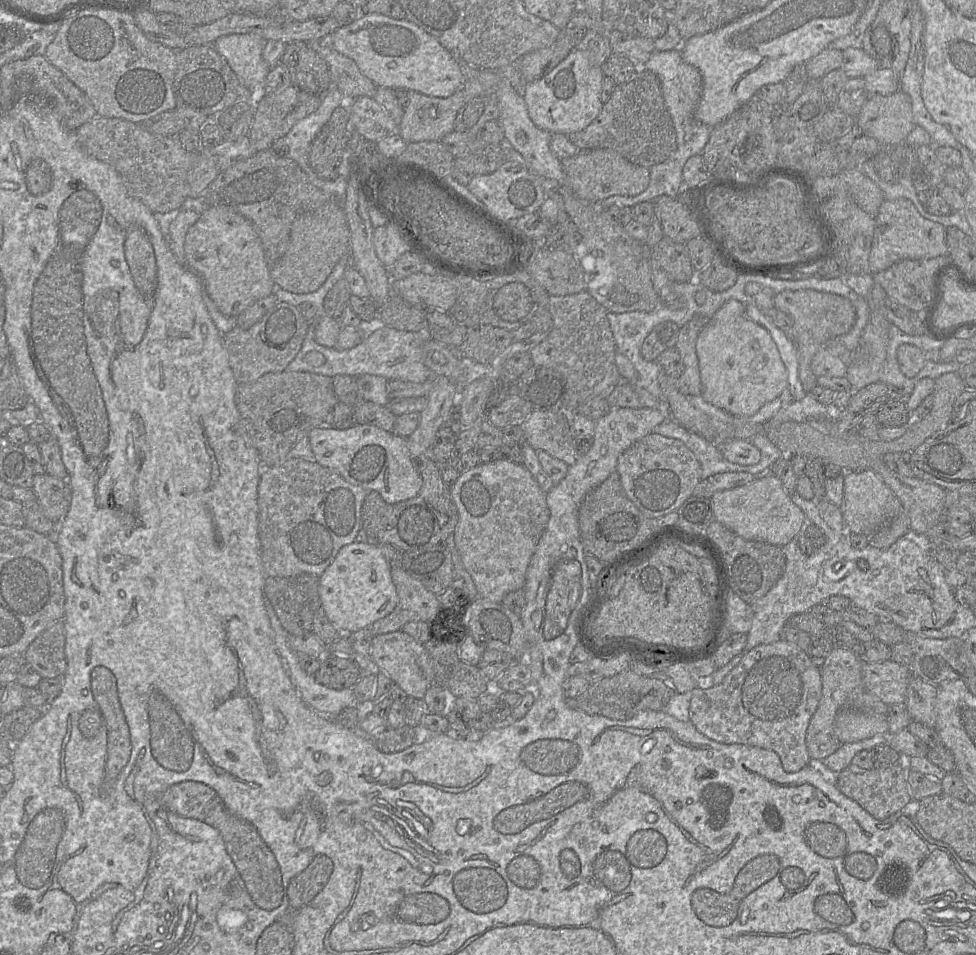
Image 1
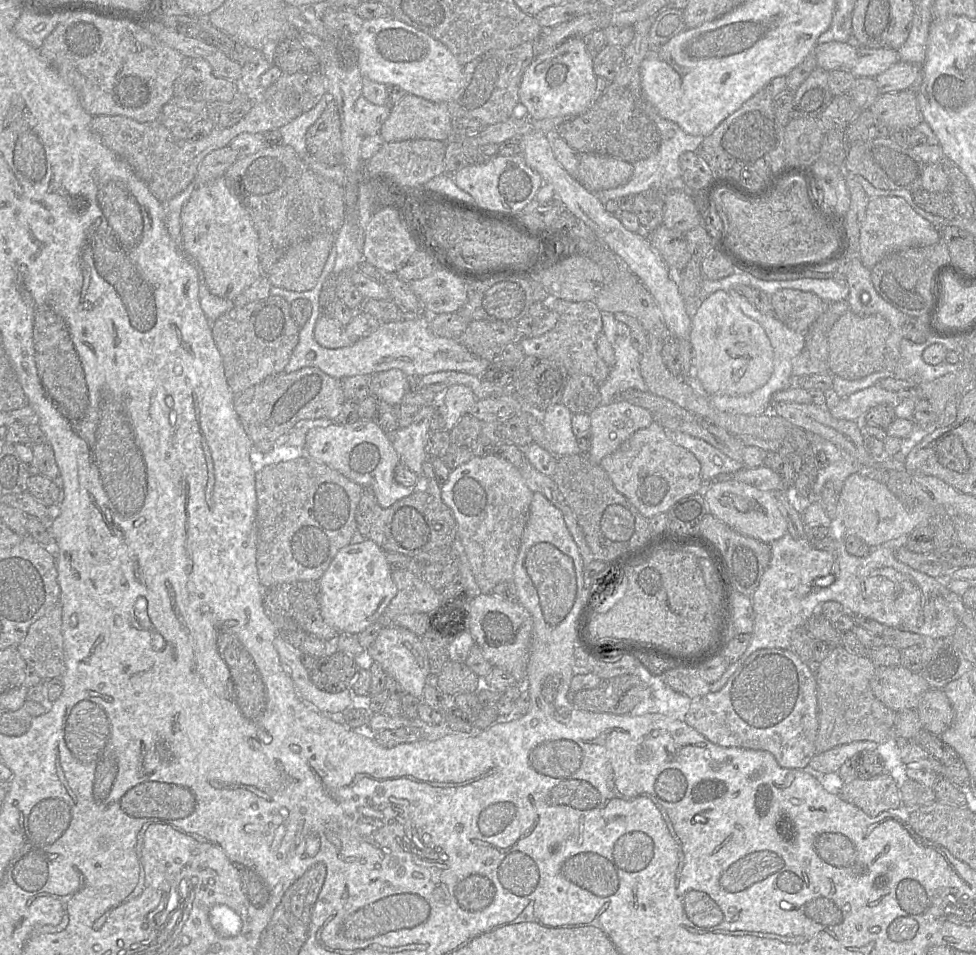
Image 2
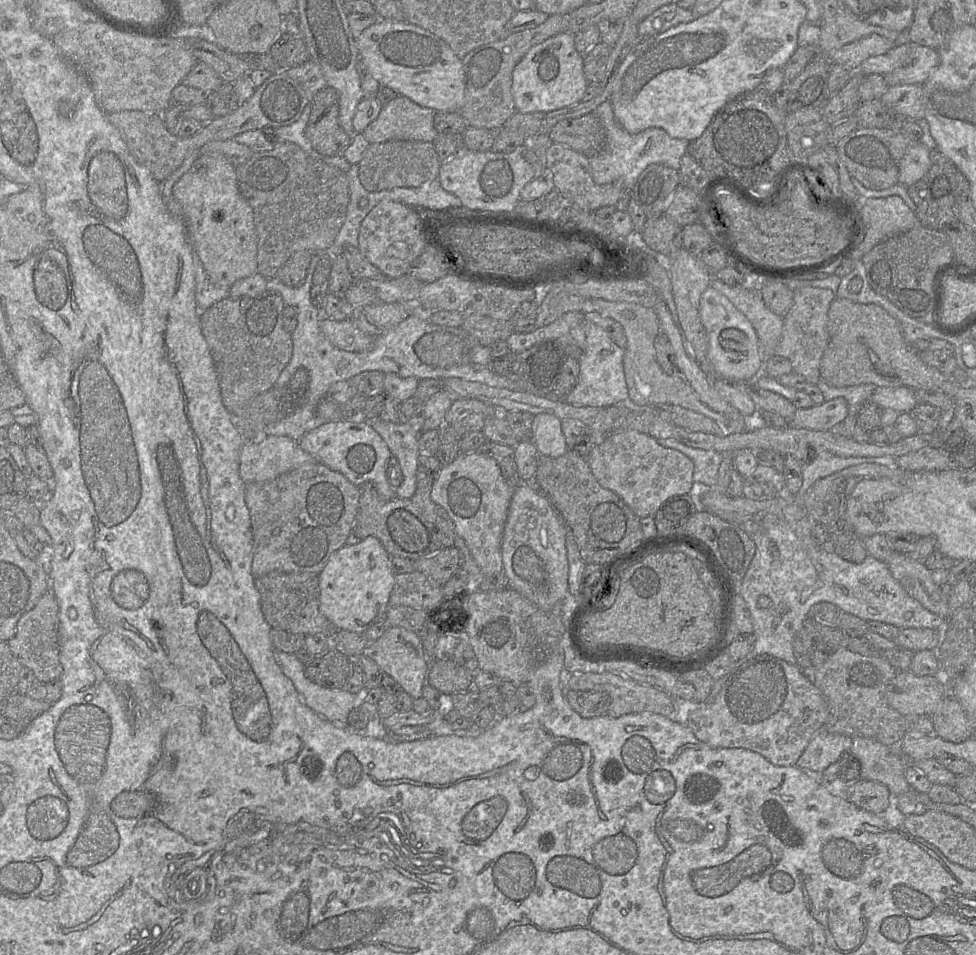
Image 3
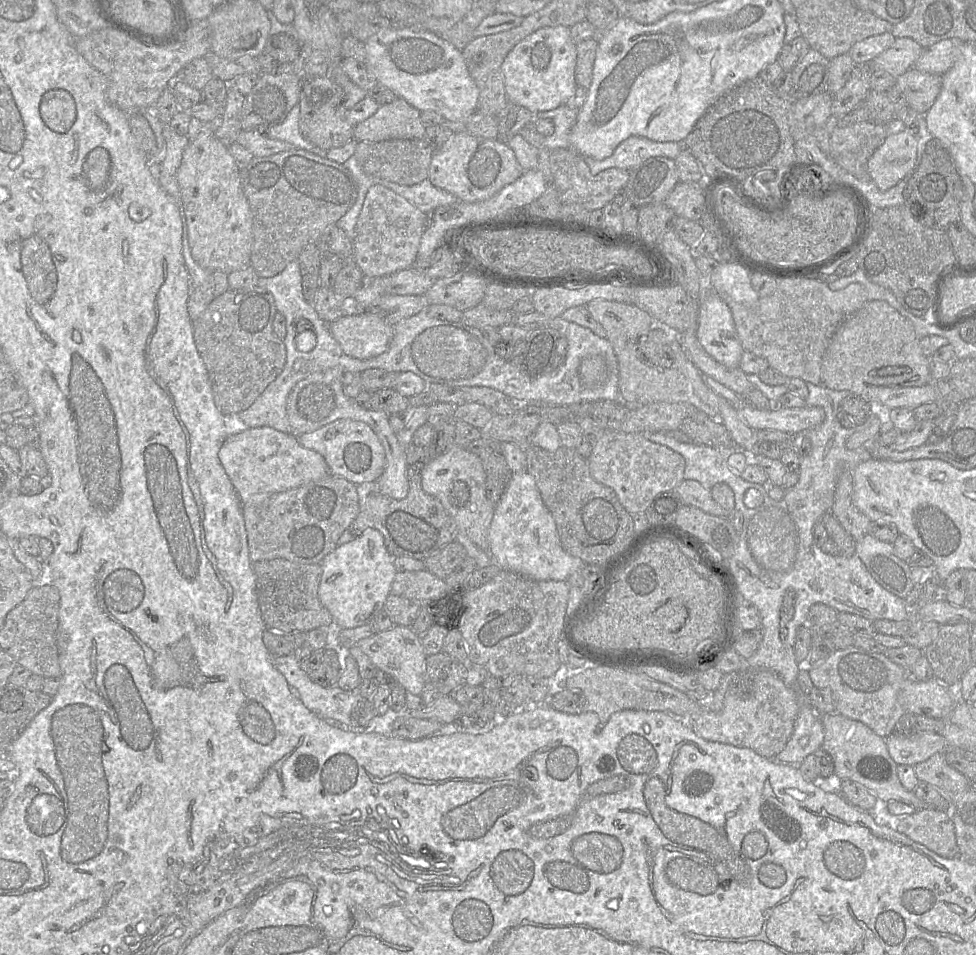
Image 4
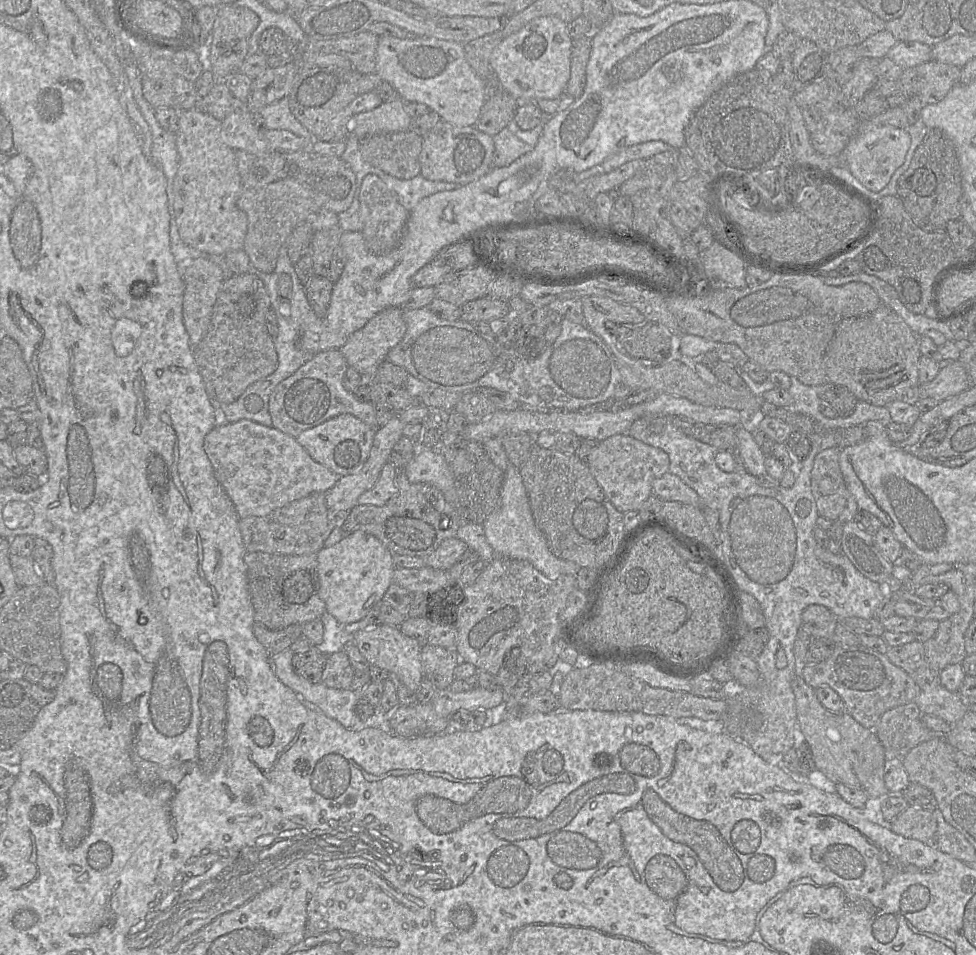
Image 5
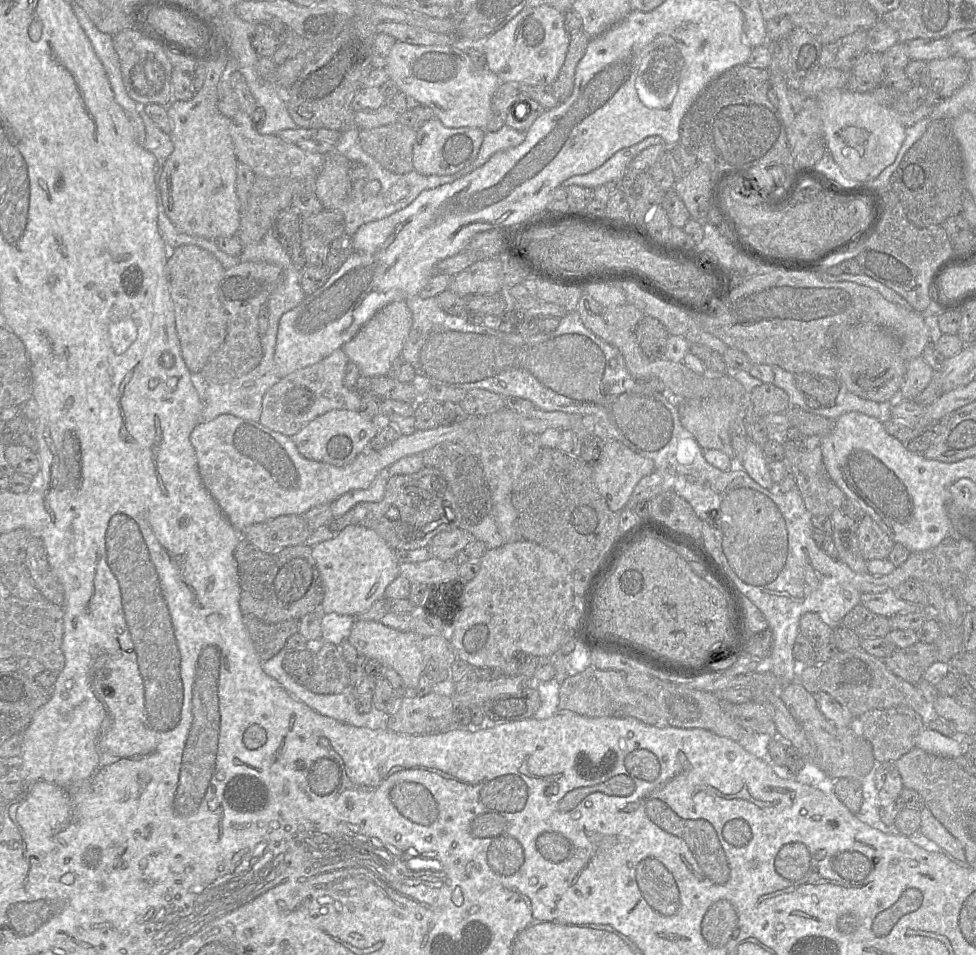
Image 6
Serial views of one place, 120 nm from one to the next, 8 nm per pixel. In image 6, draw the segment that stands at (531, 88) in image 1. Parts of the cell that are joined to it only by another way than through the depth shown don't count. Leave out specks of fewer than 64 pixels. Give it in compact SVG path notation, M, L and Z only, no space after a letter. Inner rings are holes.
M547 5L525 6L501 29L484 40L487 67L499 77L501 82L551 87L565 61L569 41L570 34L564 28L564 13Z

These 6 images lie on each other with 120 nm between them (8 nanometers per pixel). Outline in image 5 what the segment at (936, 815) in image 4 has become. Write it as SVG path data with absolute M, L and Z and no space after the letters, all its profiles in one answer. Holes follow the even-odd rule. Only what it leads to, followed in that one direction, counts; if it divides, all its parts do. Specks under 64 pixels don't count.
M908 806L892 821L891 830L906 838L916 839L927 845L935 845L937 820L932 811Z

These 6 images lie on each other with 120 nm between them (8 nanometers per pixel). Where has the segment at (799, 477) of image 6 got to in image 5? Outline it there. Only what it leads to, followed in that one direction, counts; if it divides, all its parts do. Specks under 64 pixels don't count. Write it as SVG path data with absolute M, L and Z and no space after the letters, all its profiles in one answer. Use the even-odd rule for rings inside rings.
M827 448L815 456L811 490L819 516L844 524L854 520L859 508L845 485L839 451L840 448Z

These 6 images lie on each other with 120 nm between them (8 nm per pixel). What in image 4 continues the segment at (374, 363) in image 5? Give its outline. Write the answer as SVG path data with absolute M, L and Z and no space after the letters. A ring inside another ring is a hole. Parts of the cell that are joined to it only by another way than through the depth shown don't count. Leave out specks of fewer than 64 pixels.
M350 310L329 323L329 330L343 352L358 359L382 354L393 336L393 326L379 311Z

